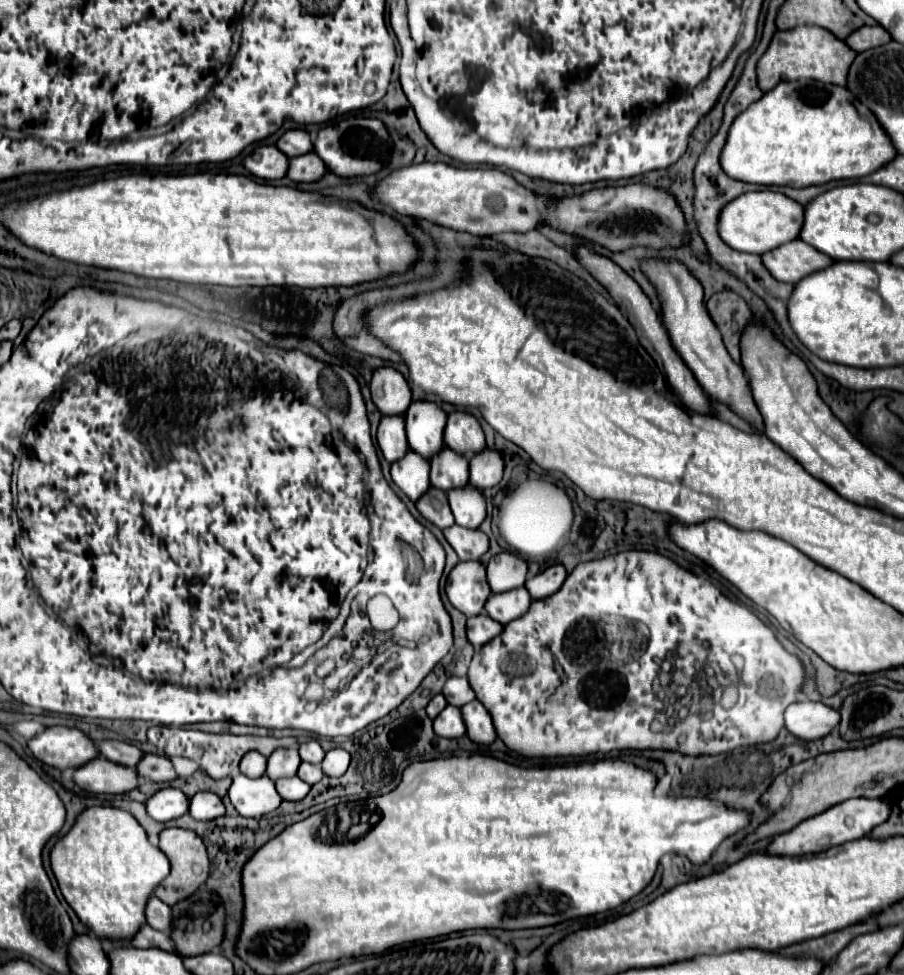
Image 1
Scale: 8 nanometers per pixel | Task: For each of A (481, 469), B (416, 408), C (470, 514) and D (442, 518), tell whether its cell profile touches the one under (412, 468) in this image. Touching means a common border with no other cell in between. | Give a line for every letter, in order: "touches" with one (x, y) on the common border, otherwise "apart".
A: apart
B: touches (418, 454)
C: apart
D: touches (423, 494)

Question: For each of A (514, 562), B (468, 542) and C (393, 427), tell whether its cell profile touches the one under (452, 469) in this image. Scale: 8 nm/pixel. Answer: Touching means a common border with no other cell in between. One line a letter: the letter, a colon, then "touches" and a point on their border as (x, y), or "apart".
A: apart
B: apart
C: apart

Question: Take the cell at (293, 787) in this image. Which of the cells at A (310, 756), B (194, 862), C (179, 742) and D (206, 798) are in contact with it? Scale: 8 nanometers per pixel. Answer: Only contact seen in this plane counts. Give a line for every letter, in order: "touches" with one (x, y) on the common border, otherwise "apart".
A: apart
B: apart
C: apart
D: apart

